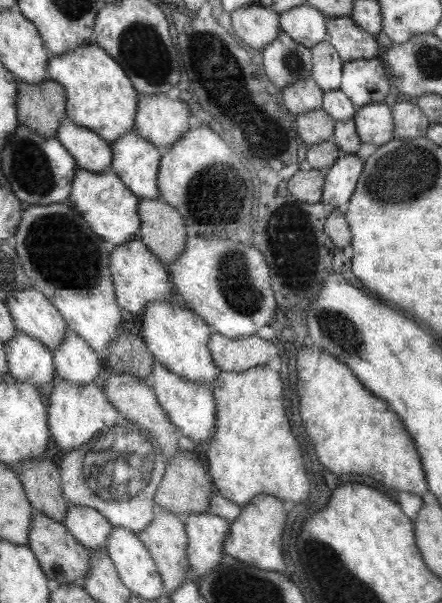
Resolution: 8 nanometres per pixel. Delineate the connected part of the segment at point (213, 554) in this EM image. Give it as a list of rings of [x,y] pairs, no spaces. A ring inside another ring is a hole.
[[[207,511],[186,514],[181,519],[187,531],[190,569],[195,578],[208,574],[223,559],[231,523]]]

